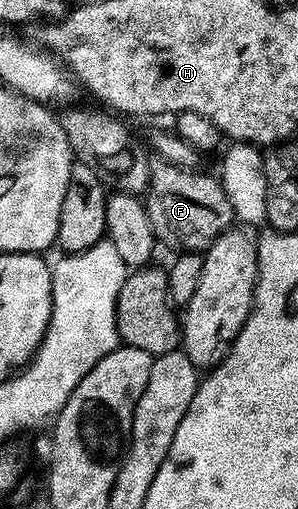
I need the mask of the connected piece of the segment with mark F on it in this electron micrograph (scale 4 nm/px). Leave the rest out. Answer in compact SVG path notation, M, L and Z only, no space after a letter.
M164 161L154 162L149 168L149 190L143 195L147 217L151 217L154 240L170 247L173 253L203 253L235 223L233 206L220 178L212 179L197 170Z

